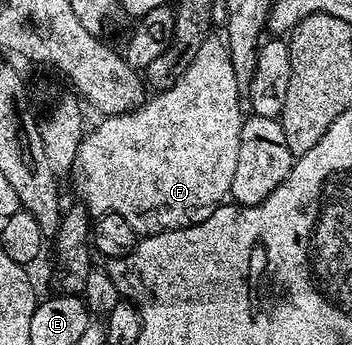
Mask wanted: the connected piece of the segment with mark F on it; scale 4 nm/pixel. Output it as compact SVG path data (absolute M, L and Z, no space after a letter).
M215 34L208 35L207 40L201 42L201 50L197 50L193 62L188 64L187 69L183 71L182 82L172 83L160 92L163 92L160 96L155 96L152 100L150 97L133 112L100 119L98 121L100 124L92 132L90 129L84 135L81 146L77 150L77 158L73 169L75 188L79 191L80 198L83 199L84 205L82 204L82 207L96 217L105 214L121 214L121 218L125 218L125 222L129 222L129 226L133 226L136 234L168 232L174 228L187 228L191 224L205 222L205 218L209 218L209 214L213 214L213 210L217 210L219 205L230 197L233 174L237 174L237 150L241 146L241 126L245 119L245 108L243 112L242 106L239 105L241 89L237 82L237 74L233 74L233 58L231 57L231 51L227 49L226 39L219 37L218 40Z

